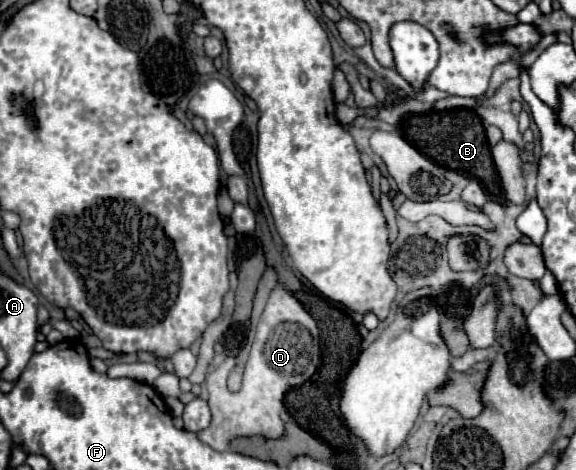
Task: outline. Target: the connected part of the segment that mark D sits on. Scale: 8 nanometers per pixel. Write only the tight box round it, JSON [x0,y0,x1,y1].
[198,286,320,450]

